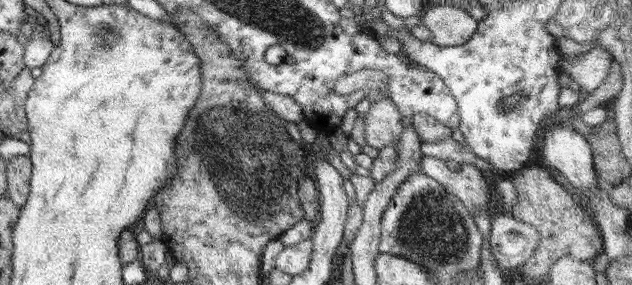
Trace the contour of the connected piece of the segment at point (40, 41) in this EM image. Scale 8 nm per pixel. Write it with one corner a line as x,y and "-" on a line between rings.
31,19
33,23
33,33
31,38
25,43
24,63
26,68
43,68
55,45
49,40
50,32
45,21

